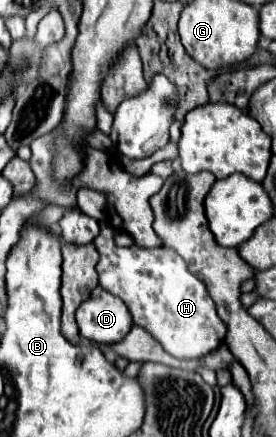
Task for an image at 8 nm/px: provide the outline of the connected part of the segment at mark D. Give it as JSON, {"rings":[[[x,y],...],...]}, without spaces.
{"rings":[[[100,285],[78,307],[76,321],[80,335],[96,343],[122,341],[132,329],[132,317],[126,303]]]}

